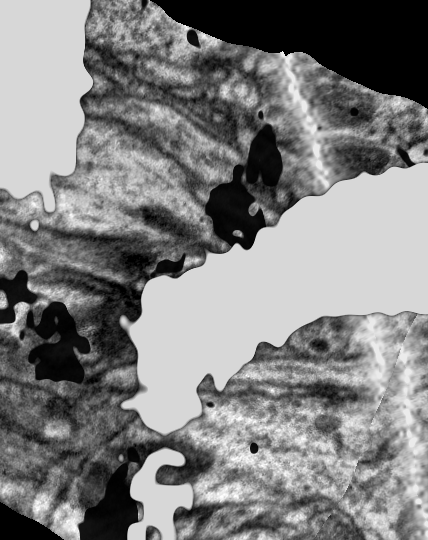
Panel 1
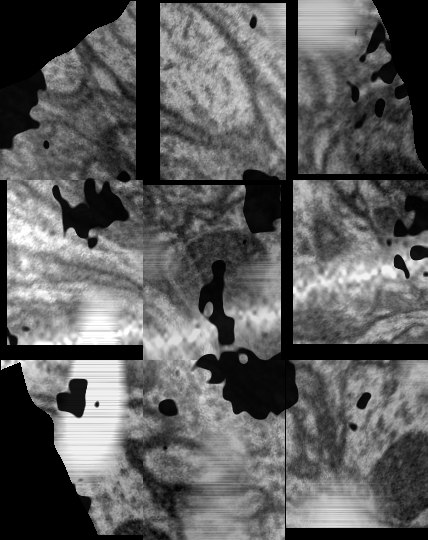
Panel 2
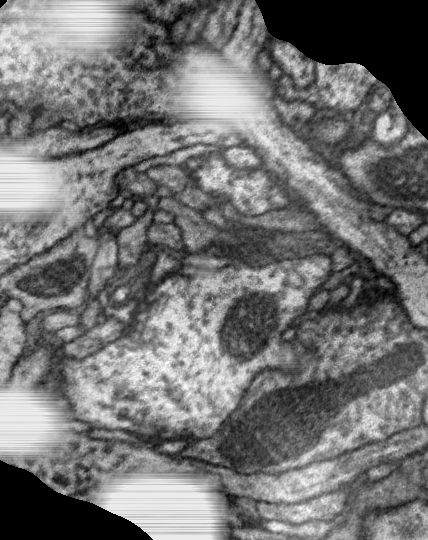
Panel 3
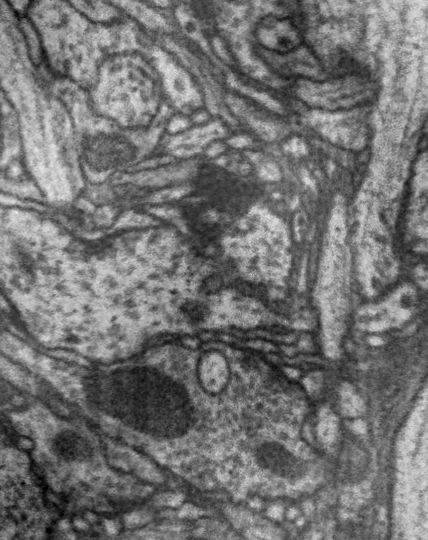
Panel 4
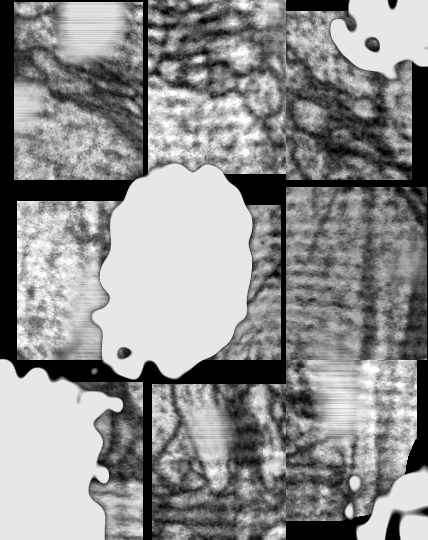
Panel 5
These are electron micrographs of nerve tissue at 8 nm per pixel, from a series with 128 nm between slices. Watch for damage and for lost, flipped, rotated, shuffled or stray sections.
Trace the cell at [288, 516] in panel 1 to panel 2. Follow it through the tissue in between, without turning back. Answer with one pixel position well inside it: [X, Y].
[248, 502]

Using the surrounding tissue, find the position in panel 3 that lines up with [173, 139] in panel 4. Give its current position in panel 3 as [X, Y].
[109, 220]

